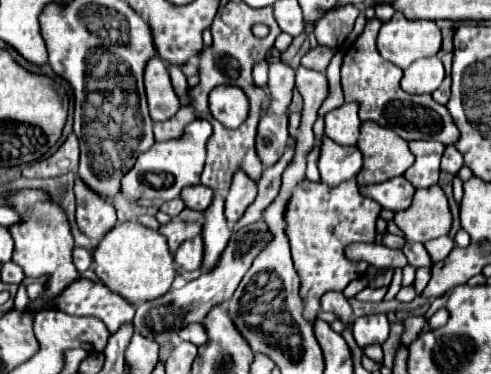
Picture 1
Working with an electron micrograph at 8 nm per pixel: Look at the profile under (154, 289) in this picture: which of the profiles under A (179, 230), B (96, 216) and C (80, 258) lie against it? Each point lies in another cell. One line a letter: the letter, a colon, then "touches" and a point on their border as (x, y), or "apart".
A: touches (166, 241)
B: touches (105, 233)
C: touches (91, 257)

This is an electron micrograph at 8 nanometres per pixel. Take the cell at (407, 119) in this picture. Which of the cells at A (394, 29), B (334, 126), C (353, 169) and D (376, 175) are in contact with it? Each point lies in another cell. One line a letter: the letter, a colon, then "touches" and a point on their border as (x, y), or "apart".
A: touches (381, 55)
B: touches (358, 108)
C: apart
D: touches (387, 127)

